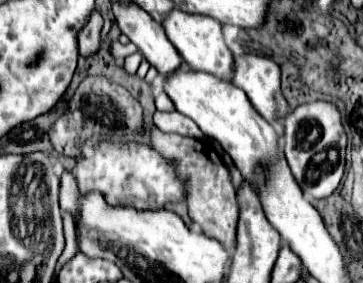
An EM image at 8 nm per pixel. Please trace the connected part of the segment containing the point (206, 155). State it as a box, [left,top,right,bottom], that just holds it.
[152,129,238,251]

